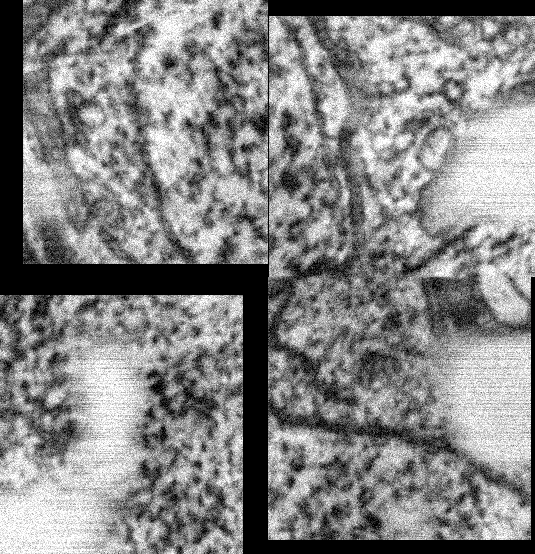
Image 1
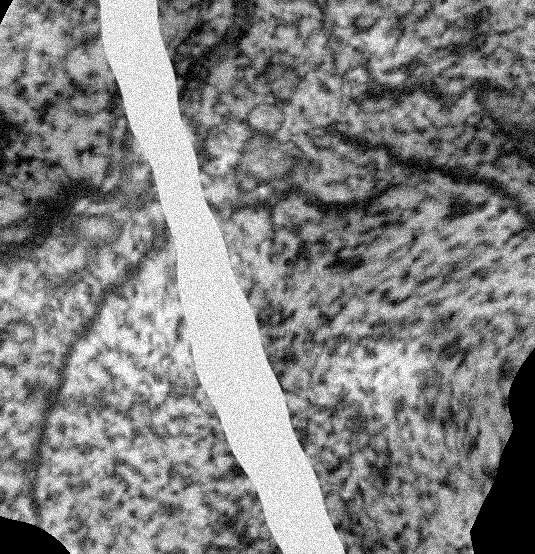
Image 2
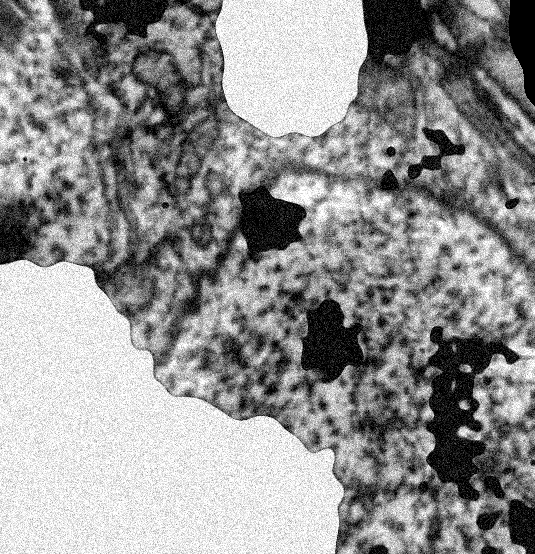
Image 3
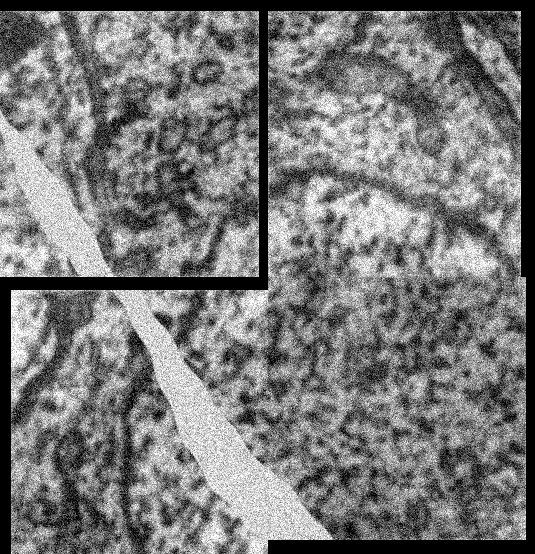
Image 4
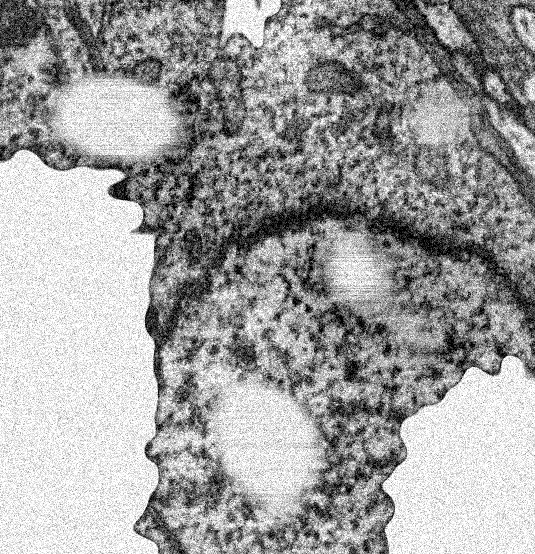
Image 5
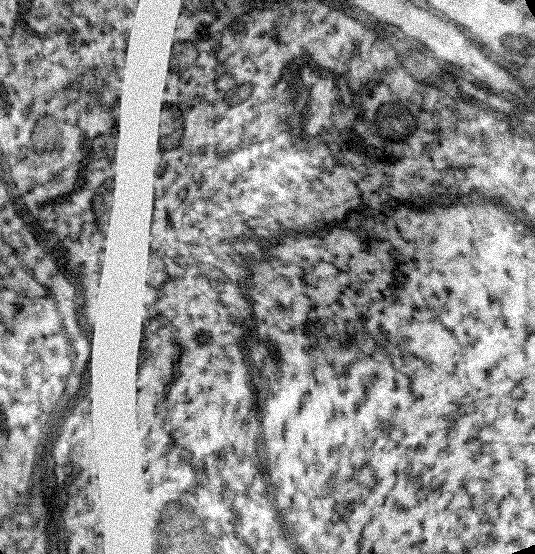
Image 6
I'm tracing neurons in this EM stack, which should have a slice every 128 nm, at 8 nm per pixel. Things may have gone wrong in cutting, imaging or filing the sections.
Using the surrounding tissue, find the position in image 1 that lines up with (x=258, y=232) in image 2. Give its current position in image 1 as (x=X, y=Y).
(x=459, y=272)

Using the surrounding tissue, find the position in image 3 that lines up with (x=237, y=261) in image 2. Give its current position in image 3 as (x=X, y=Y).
(x=229, y=291)

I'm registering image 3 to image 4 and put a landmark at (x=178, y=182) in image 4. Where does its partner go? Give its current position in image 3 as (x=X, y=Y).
(x=195, y=196)

